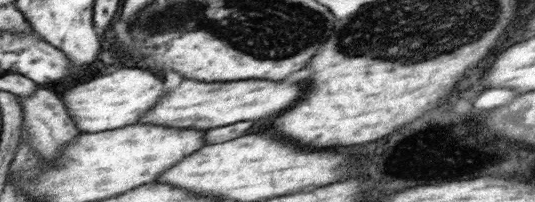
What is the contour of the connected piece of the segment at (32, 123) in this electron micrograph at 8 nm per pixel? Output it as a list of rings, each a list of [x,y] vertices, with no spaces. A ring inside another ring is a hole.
[[[41,85],[41,88],[31,96],[21,97],[25,123],[23,129],[31,135],[33,147],[47,159],[59,159],[65,152],[65,146],[75,138],[79,138],[82,132],[78,129],[77,123],[68,113],[67,105],[60,93],[55,92],[51,86]]]

